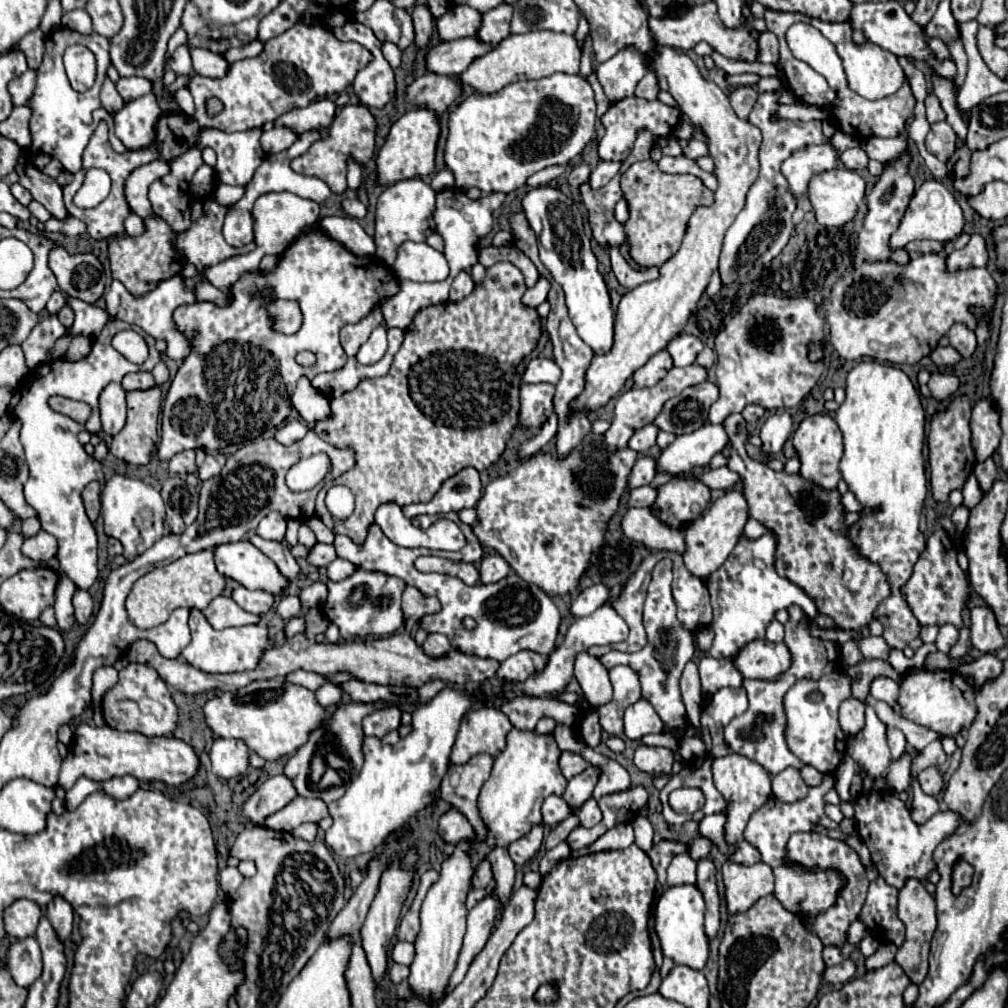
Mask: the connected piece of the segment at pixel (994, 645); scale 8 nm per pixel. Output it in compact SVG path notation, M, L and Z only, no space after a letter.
M985 605L971 609L971 643L981 653L995 653L1003 647L1003 635L995 615Z

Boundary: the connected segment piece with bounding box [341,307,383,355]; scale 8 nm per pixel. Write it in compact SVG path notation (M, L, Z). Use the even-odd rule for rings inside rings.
M373 307L373 311L365 319L361 319L361 321L357 321L353 325L345 325L341 329L341 347L343 347L343 351L347 355L355 355L357 349L369 339L371 331L377 325L381 325L381 323L383 323L381 309L379 307Z

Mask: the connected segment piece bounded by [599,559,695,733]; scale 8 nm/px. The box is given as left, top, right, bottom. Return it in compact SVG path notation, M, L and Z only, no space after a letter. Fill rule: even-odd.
M661 559L653 569L653 579L651 579L645 609L643 609L643 625L645 625L649 643L637 653L621 653L611 649L607 655L599 657L607 669L613 669L615 665L625 663L639 673L643 699L647 699L655 707L657 715L665 723L665 733L685 731L687 727L687 713L685 713L685 705L679 691L679 679L681 679L683 667L695 655L695 633L685 631L685 627L681 627L677 619L677 605L673 603L673 593L671 593L671 581L673 581L671 569L673 569L671 559Z

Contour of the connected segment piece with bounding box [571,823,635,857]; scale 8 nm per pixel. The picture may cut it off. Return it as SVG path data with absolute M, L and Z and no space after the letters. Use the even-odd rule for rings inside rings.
M623 823L613 827L611 831L607 831L603 837L599 837L589 849L583 851L573 851L571 855L585 855L585 853L593 853L593 851L609 851L609 849L625 849L629 845L635 843L635 831L631 823Z

